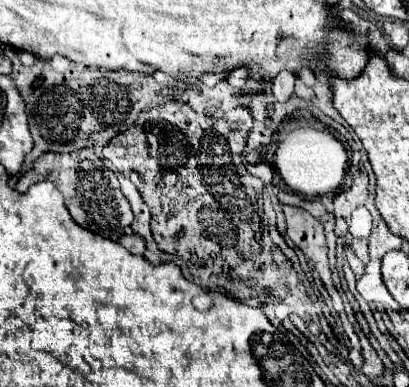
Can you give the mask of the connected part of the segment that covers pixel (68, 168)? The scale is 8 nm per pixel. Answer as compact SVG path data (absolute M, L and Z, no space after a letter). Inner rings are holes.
M89 148L79 150L79 152L71 152L71 154L51 154L49 152L49 154L39 156L35 160L33 168L21 174L21 178L17 182L17 190L27 192L27 188L31 184L41 182L41 180L55 182L65 198L65 206L67 206L71 218L79 226L83 226L103 238L119 240L119 236L123 236L133 222L131 204L127 202L127 198L119 190L119 182L117 182L115 172L109 170L103 164L103 160L99 156L95 156L95 152Z

